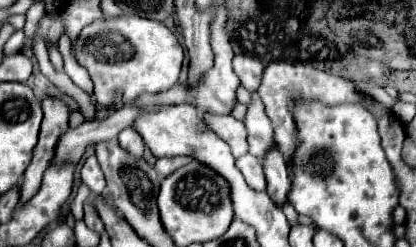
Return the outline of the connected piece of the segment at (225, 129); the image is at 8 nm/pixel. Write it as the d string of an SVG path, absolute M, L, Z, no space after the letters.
M205 113L205 123L215 135L219 135L231 147L231 153L235 159L247 153L247 129L241 121L237 121L231 115Z

